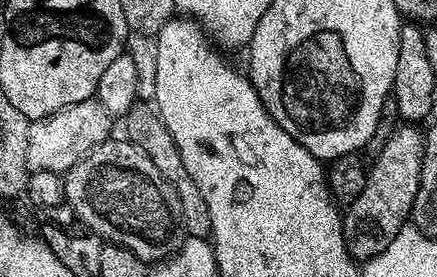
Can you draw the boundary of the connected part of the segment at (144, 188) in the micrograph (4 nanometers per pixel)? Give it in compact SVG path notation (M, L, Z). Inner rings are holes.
M127 138L116 139L105 140L93 152L89 152L86 158L82 158L82 162L63 173L65 201L74 210L77 221L91 235L99 236L101 241L109 244L119 244L128 252L133 252L139 260L163 261L166 256L164 247L167 246L172 231L178 228L178 194L174 186L170 186L170 182L166 182L162 174L158 174L158 166L150 162L148 155L139 146Z

